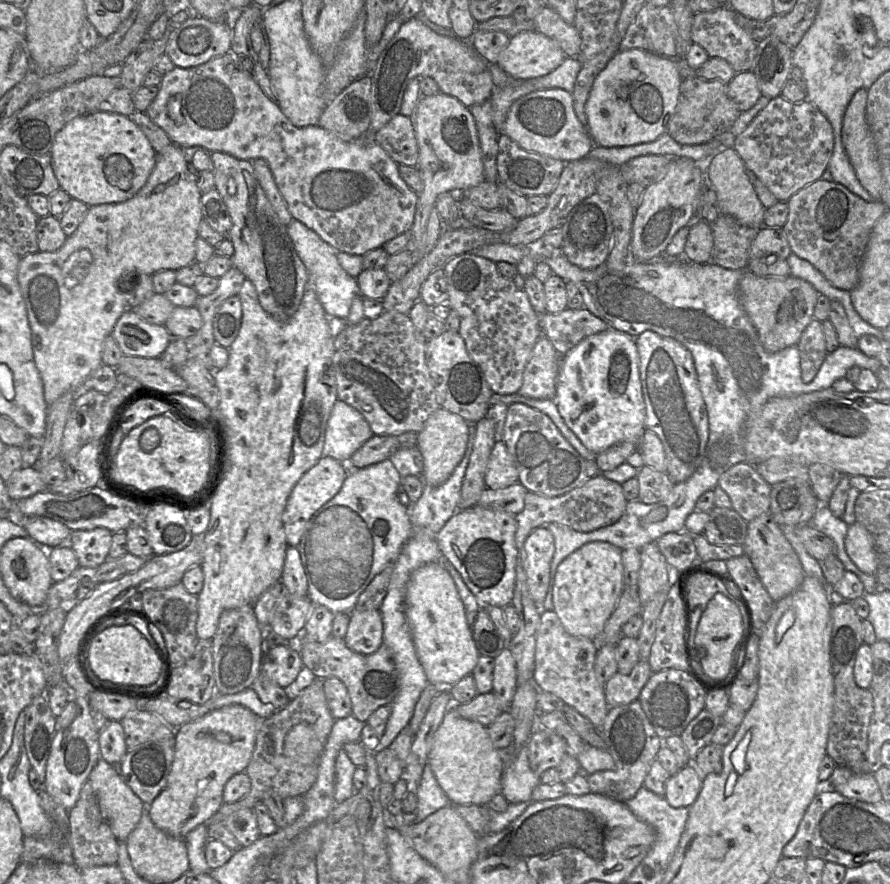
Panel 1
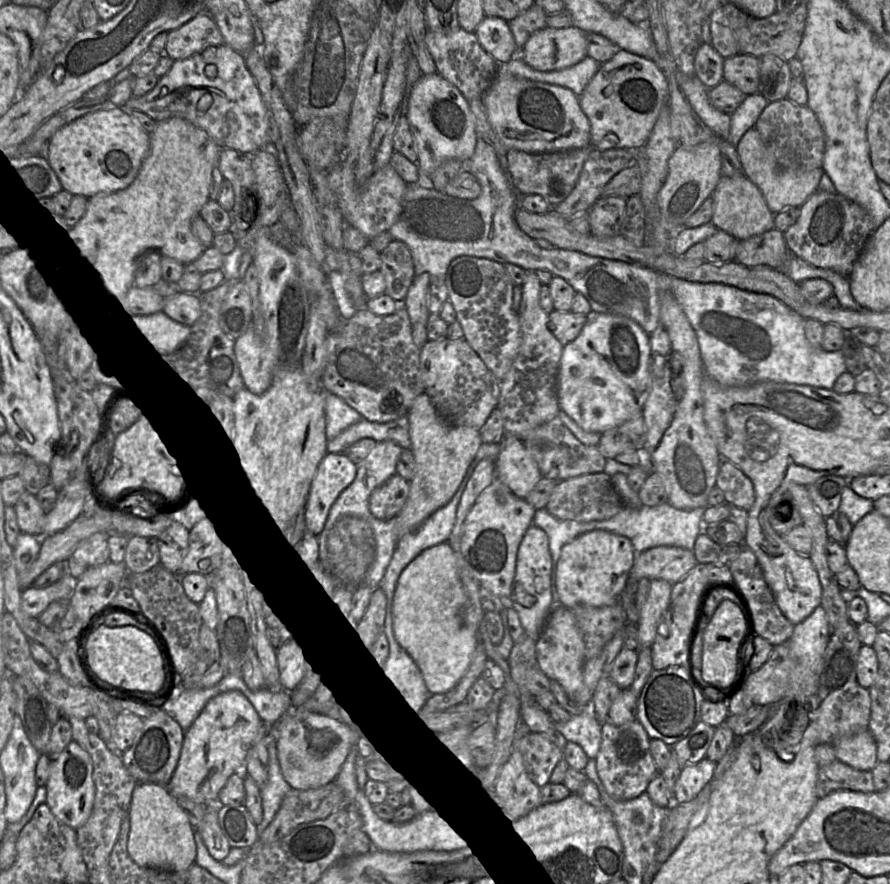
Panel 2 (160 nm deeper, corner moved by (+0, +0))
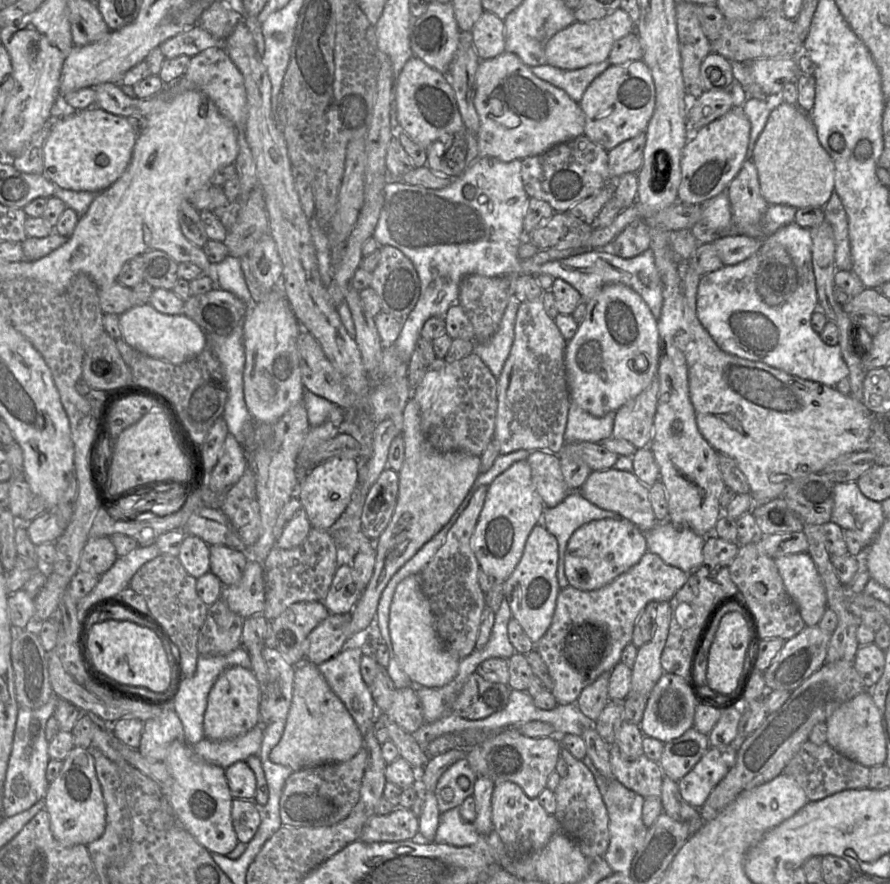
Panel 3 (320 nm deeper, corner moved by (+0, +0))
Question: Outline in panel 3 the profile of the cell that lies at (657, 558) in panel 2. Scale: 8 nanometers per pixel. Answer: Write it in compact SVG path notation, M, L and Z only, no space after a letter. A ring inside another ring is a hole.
M647 551L636 565L600 589L583 591L570 585L560 589L551 625L544 636L534 643L534 649L547 665L553 680L551 693L558 705L575 703L585 687L603 673L611 672L621 661L625 646L632 642L635 623L645 606L652 601L670 601L687 579L686 572L667 564L657 554Z

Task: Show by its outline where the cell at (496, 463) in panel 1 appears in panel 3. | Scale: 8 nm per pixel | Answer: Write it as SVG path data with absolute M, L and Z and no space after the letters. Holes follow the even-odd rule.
M535 450L530 451L526 459L531 468L533 484L545 508L557 506L572 492L564 480L557 454Z

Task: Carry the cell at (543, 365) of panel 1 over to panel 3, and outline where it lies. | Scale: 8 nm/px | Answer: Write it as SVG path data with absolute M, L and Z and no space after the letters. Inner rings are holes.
M542 299L520 303L514 330L510 354L497 379L498 406L493 441L500 454L521 449L559 453L566 443L564 434L571 403L565 371L565 349L568 341L564 339L554 320L546 314Z

